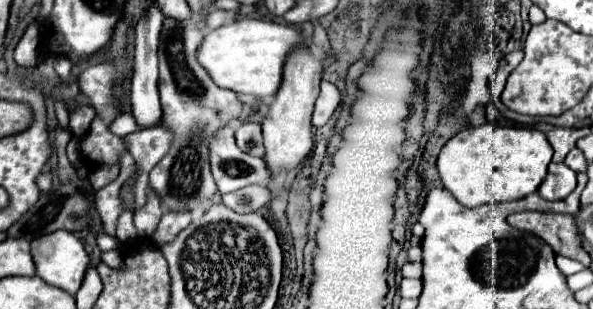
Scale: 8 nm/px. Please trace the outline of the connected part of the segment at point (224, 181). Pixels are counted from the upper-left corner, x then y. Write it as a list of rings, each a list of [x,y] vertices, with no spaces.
[[[228,125],[220,129],[210,143],[212,175],[222,195],[238,191],[246,185],[262,185],[272,177],[264,159],[252,157],[238,149],[234,131],[234,125]]]

